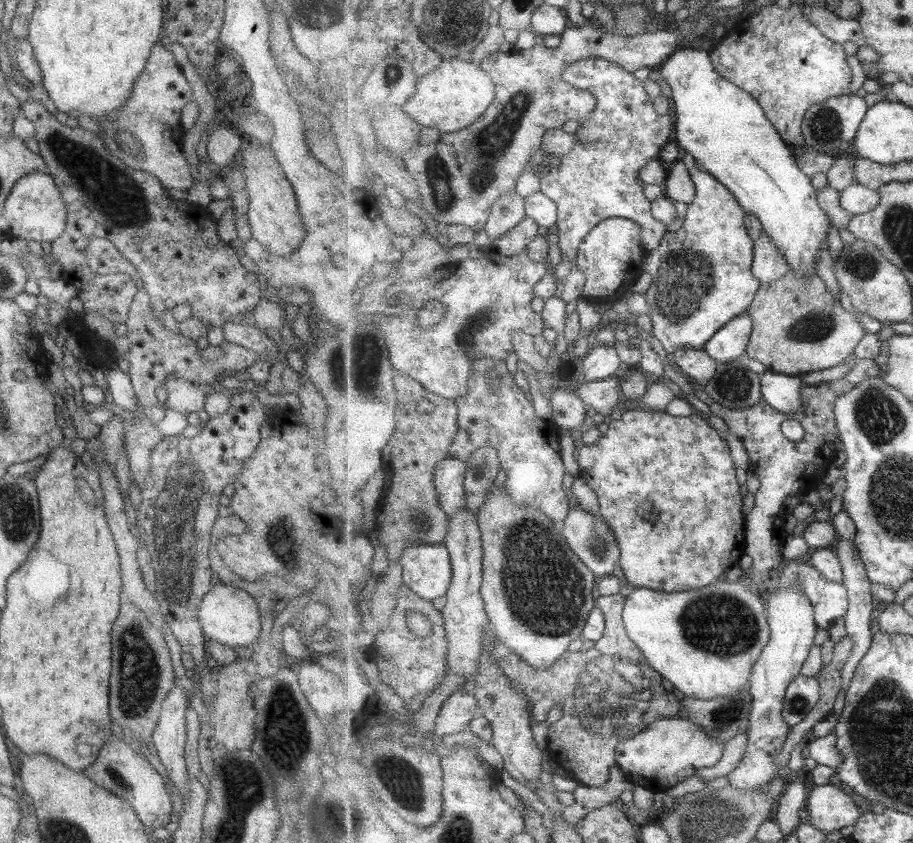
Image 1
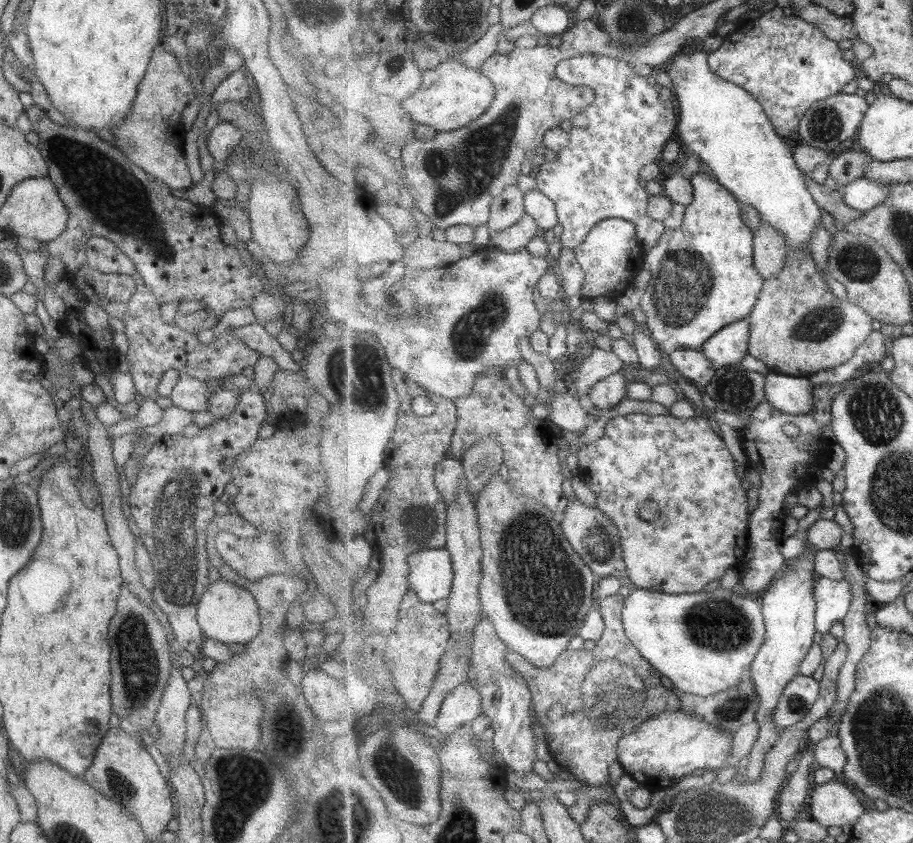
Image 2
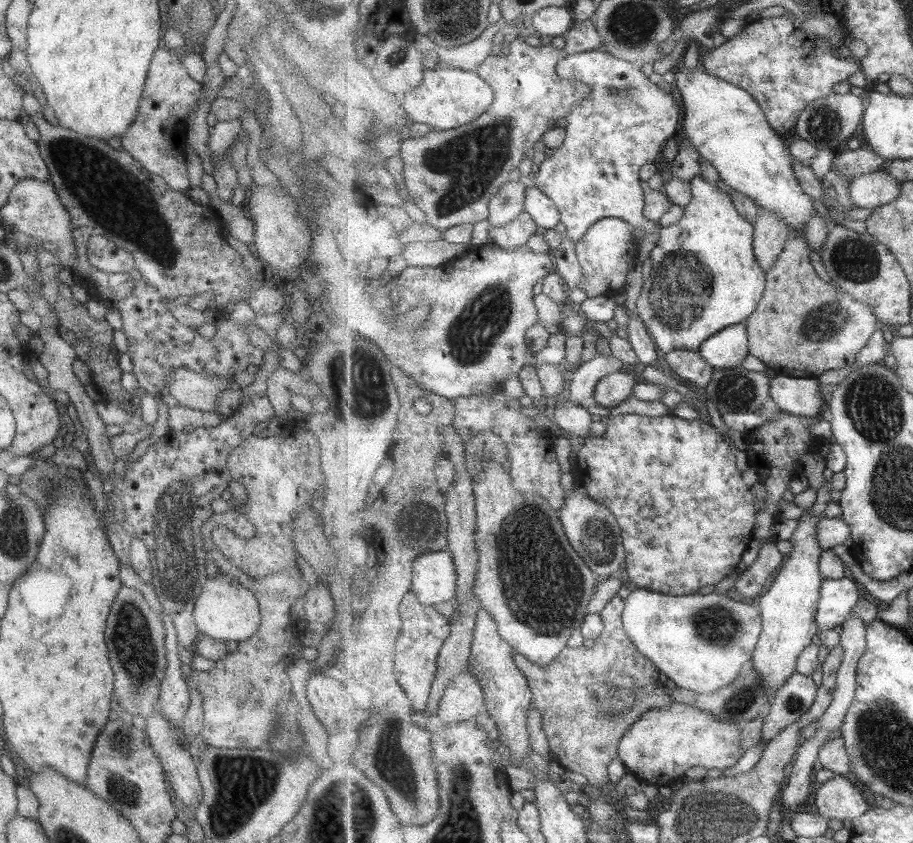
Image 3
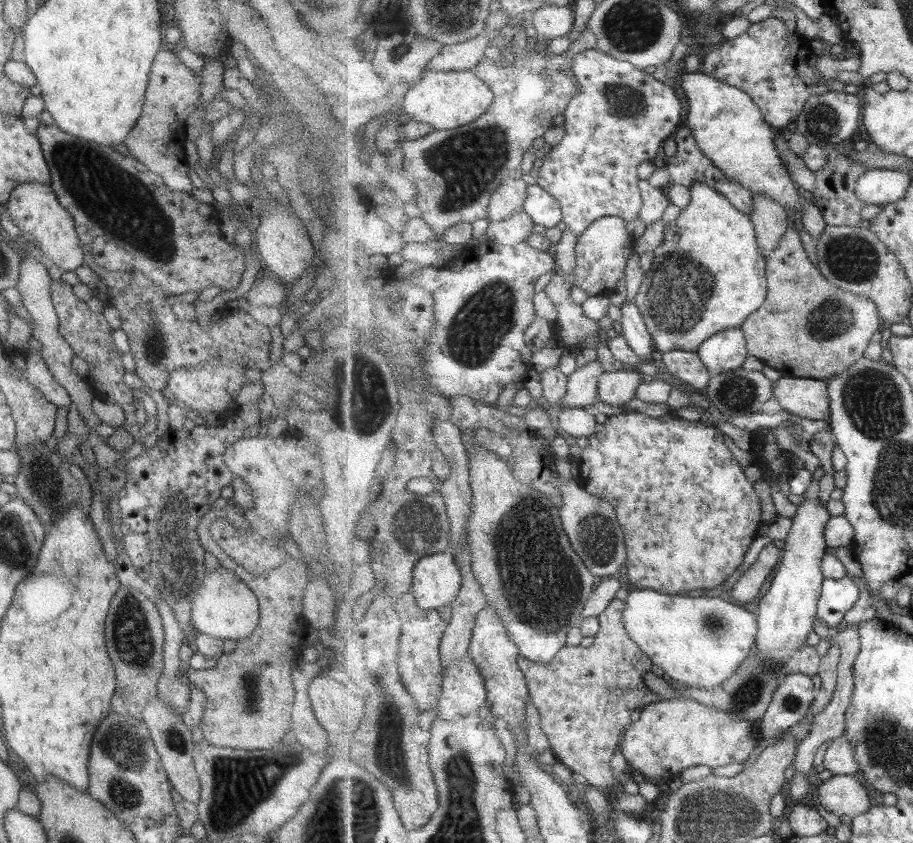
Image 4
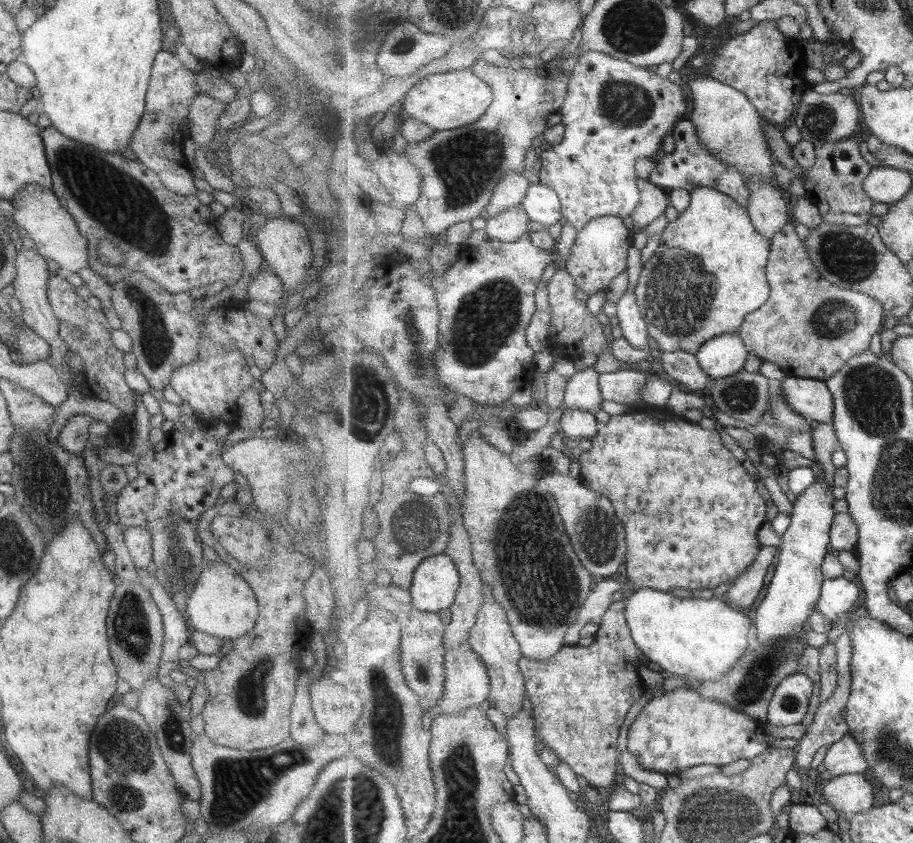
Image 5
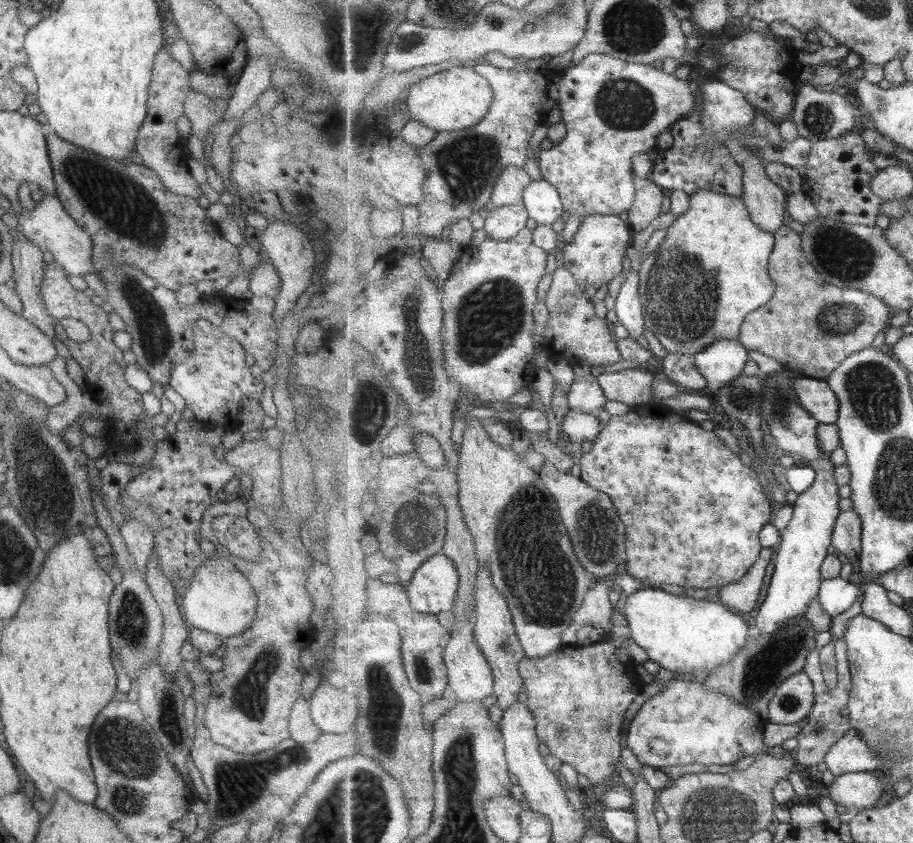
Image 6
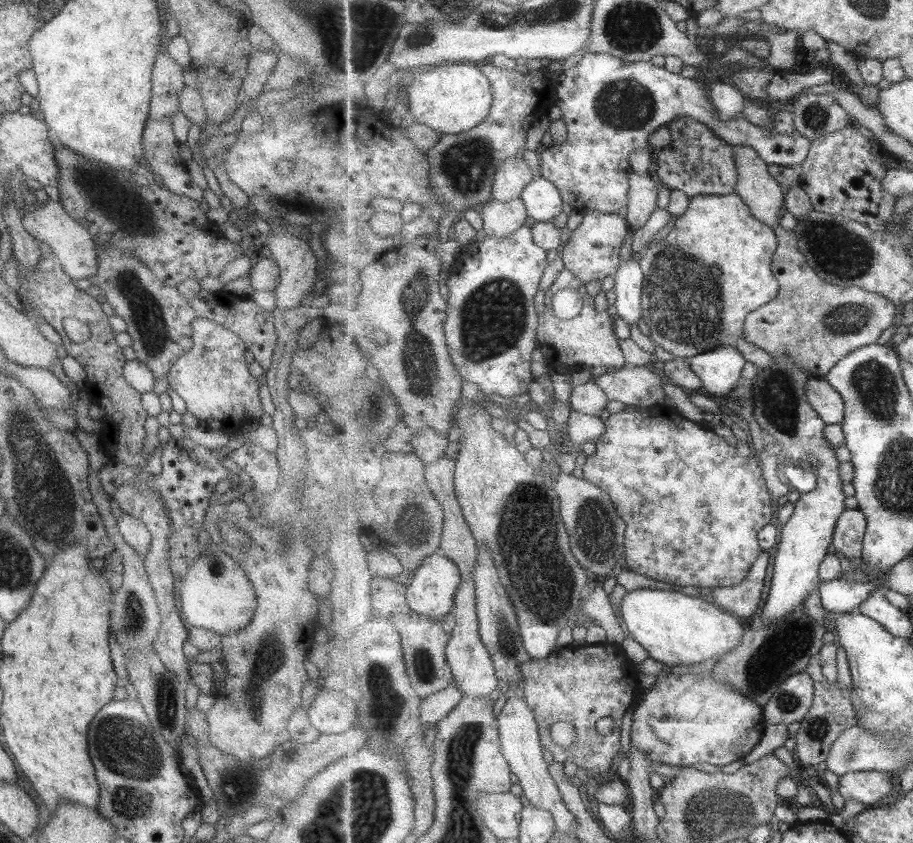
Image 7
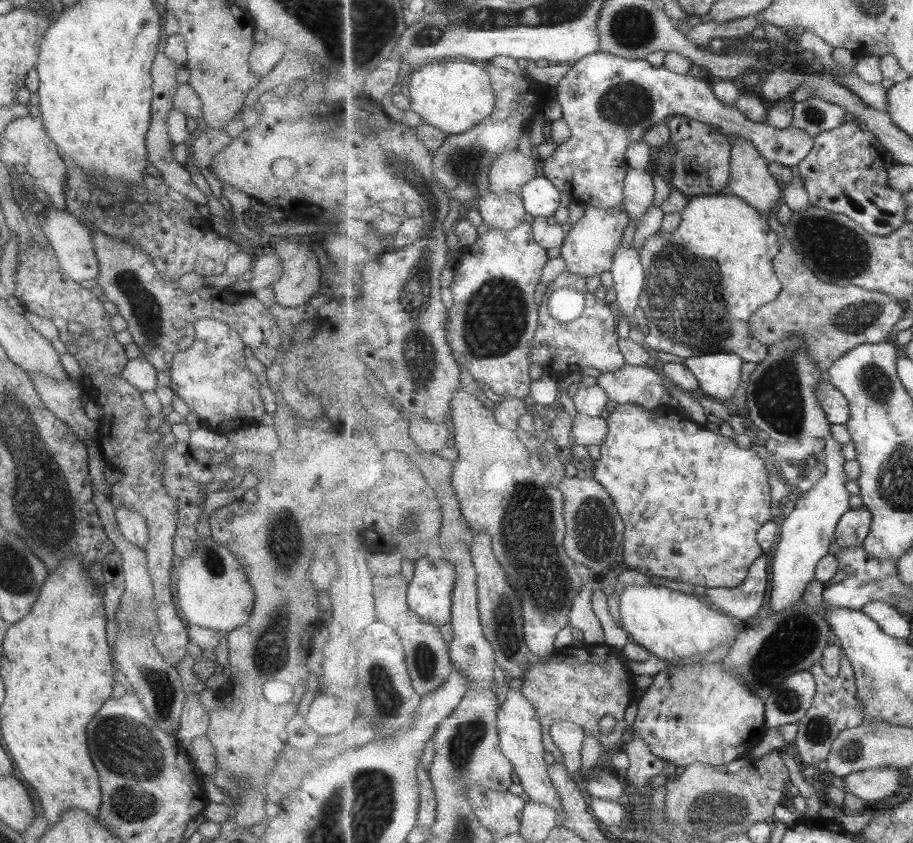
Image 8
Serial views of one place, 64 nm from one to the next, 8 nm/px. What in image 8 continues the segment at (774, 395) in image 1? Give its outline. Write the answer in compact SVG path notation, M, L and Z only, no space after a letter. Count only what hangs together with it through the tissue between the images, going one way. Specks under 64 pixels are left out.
M828 379L821 381L818 394L819 405L823 406L823 411L827 413L827 420L831 421L831 425L847 425L847 422L851 420L851 405L841 390Z

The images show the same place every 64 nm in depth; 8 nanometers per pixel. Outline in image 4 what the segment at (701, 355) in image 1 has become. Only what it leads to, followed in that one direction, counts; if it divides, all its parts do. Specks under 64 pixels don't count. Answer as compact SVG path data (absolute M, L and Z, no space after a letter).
M671 351L662 355L662 362L673 375L693 390L707 389L712 374L703 359L694 352Z

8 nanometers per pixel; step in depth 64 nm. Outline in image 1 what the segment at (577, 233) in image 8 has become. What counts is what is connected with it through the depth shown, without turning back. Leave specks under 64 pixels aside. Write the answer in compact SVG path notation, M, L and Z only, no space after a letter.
M613 217L591 229L581 243L577 265L586 276L583 296L625 296L644 271L647 250L642 246L643 227L634 220Z

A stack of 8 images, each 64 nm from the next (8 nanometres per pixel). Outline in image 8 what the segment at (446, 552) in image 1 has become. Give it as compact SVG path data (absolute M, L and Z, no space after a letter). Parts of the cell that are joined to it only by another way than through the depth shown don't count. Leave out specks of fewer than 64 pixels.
M420 555L416 559L415 573L408 588L408 603L411 610L421 615L421 618L436 625L451 624L453 595L458 581L456 566L445 559L432 559Z

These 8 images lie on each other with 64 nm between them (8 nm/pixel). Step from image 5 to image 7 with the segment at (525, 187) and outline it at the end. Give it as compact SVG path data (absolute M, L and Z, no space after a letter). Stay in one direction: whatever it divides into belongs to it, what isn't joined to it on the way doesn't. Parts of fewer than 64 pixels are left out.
M518 158L506 160L497 171L492 199L501 202L522 199L525 187L534 179L533 167L527 160Z

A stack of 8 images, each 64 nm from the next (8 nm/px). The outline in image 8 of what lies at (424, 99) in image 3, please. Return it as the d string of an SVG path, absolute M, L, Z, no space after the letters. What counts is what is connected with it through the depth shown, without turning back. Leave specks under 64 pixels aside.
M447 59L420 67L418 71L411 73L409 76L408 92L410 93L412 111L416 112L423 122L435 128L440 128L448 135L458 135L470 131L493 114L497 95L492 86L492 77L483 63L471 60Z

